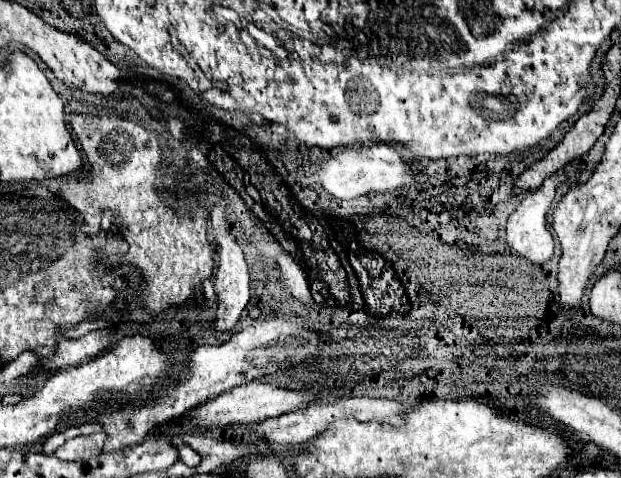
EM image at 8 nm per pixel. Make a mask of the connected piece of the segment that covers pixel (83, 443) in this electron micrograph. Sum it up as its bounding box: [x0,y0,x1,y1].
[53,433,105,461]

